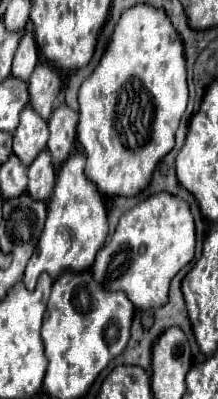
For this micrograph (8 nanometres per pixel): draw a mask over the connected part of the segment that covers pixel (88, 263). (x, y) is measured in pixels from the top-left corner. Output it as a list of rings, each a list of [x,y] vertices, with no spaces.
[[[74,152],[66,162],[62,162],[58,170],[54,192],[48,200],[46,224],[40,234],[34,256],[30,258],[24,272],[26,290],[34,290],[36,280],[42,272],[50,274],[56,280],[56,276],[60,276],[62,270],[82,272],[82,270],[92,268],[96,252],[102,248],[108,236],[106,206],[94,182],[90,182],[84,176],[84,164],[86,164],[86,156],[82,152]]]

